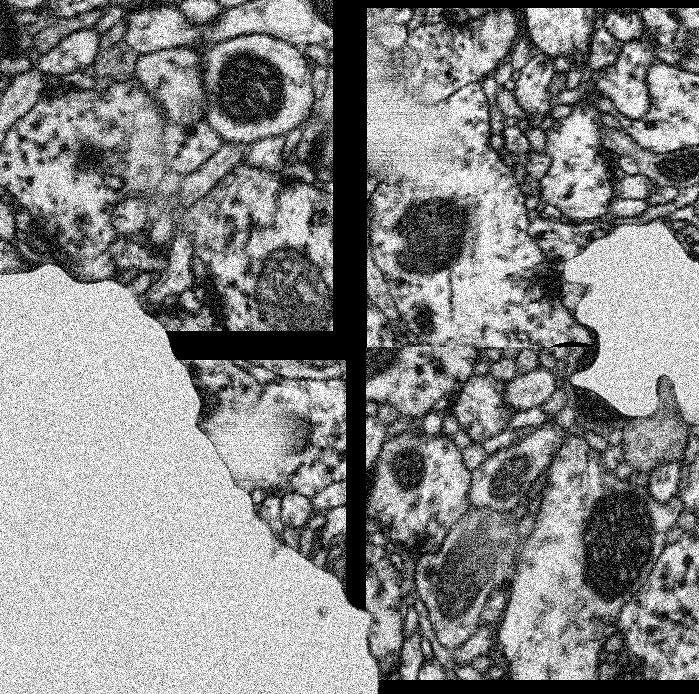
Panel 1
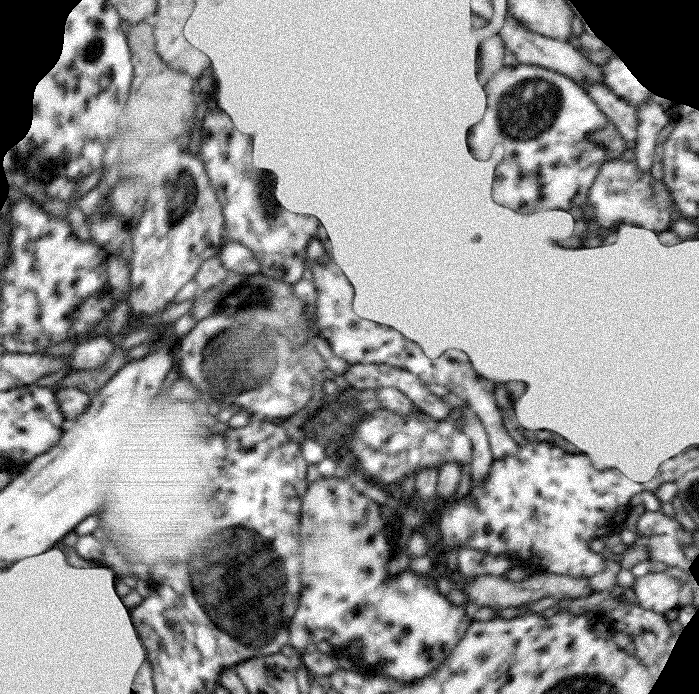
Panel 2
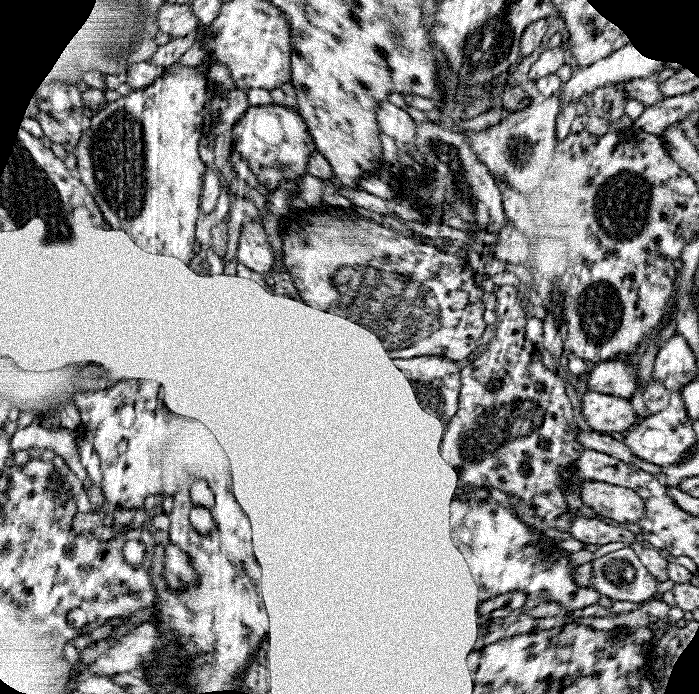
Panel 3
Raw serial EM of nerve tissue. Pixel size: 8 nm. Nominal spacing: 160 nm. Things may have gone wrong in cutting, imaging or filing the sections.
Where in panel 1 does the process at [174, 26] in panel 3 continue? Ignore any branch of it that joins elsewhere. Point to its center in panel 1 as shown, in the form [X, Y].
[528, 392]

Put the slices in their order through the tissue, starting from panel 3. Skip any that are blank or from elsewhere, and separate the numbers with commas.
3, 1, 2

